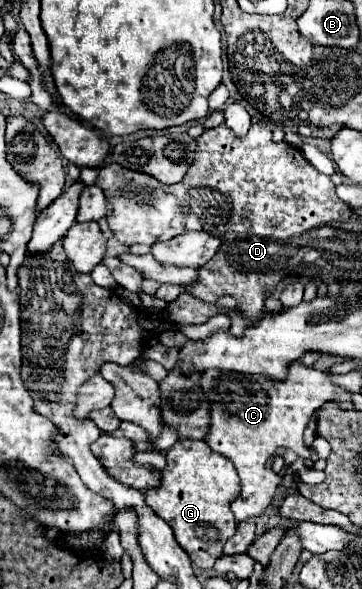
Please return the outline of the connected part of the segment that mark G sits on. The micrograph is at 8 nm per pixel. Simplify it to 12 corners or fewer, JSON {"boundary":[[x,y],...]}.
{"boundary":[[206,441],[166,451],[146,505],[196,567],[236,529],[234,465]]}

